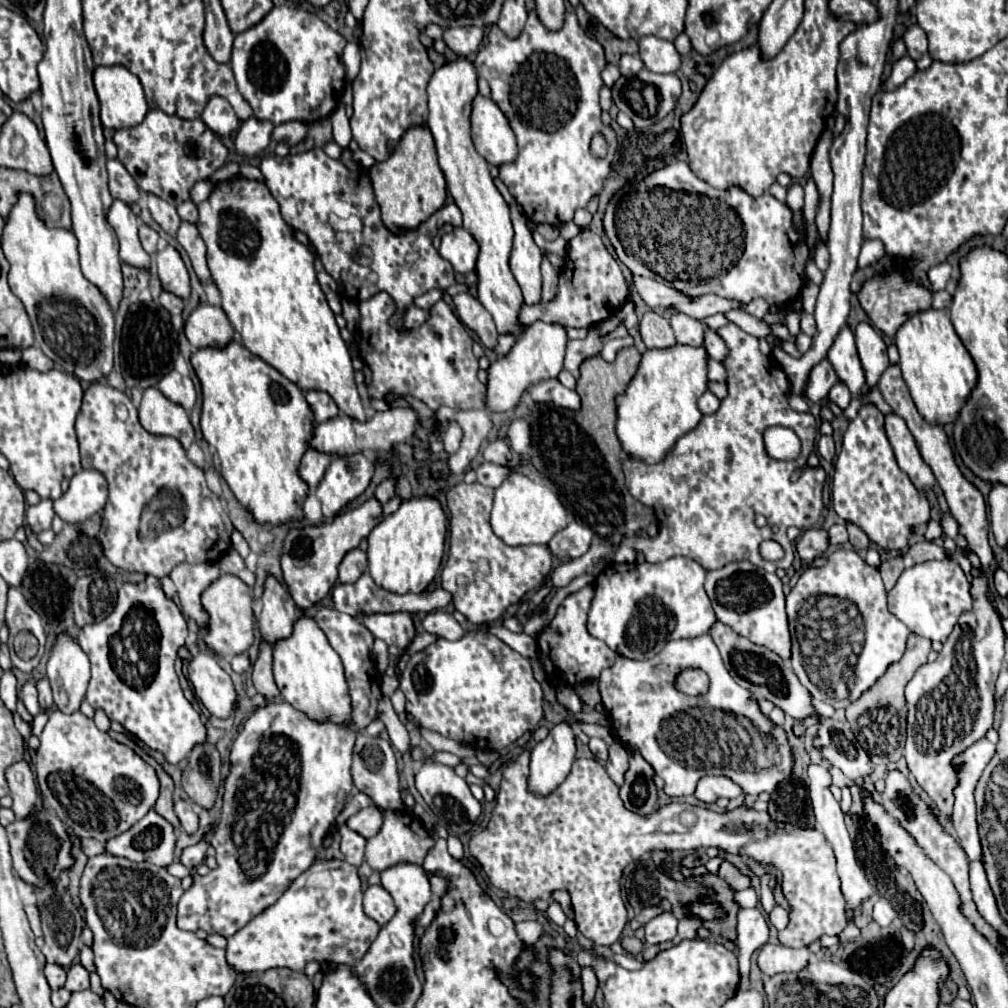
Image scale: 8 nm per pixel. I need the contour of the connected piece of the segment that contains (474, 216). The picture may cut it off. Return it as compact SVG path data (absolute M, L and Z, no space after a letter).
M465 57L451 61L437 69L427 87L429 93L429 129L435 139L439 167L445 175L447 189L453 195L457 207L463 213L463 227L475 237L481 247L477 259L477 277L479 277L479 301L491 313L499 333L515 333L519 335L521 327L517 323L519 309L523 305L521 289L515 277L509 271L509 253L513 227L509 219L509 207L501 193L495 189L493 179L489 175L489 165L475 151L471 141L471 101L477 95L477 71L473 63Z

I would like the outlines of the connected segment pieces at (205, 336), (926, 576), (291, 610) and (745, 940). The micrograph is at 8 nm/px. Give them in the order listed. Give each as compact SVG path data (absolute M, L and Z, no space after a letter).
M201 303L185 325L185 335L195 349L223 349L235 339L235 331L221 307Z
M953 559L927 561L909 567L899 575L895 587L889 591L889 611L897 619L901 619L913 633L931 641L945 643L959 615L967 609L971 609L969 581L959 563Z
M269 577L265 583L263 611L259 619L259 631L263 635L263 641L273 645L277 643L277 639L289 639L289 635L293 635L295 617L299 615L301 613L295 607L287 589L277 579Z
M743 909L739 911L737 925L737 947L739 947L739 989L749 987L749 959L755 949L763 947L769 937L769 927L759 909Z

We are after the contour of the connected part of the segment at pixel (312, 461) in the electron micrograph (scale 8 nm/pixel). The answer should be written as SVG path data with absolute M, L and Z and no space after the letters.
M307 449L307 453L305 453L303 459L301 459L299 473L301 473L301 477L307 481L307 485L309 485L311 489L315 489L317 483L321 481L321 477L325 475L331 459L333 459L333 457L331 457L331 455L325 455L323 451Z

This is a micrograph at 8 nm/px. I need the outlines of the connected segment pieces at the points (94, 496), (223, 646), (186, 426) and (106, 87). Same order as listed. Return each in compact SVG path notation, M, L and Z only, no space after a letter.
M79 471L71 477L69 489L55 501L55 515L65 523L83 523L105 507L107 493L107 481L99 471Z
M221 575L203 591L201 599L203 599L203 609L211 617L209 631L205 635L207 647L221 657L233 657L245 653L253 643L253 627L255 627L251 589L235 575Z
M149 387L143 391L139 421L149 433L175 437L185 449L189 449L189 445L193 443L195 435L187 411L181 405L165 399L159 387Z
M111 65L111 67L97 67L93 73L93 81L101 103L101 121L107 129L129 129L143 121L149 109L147 109L143 87L137 75L133 75L127 67Z

